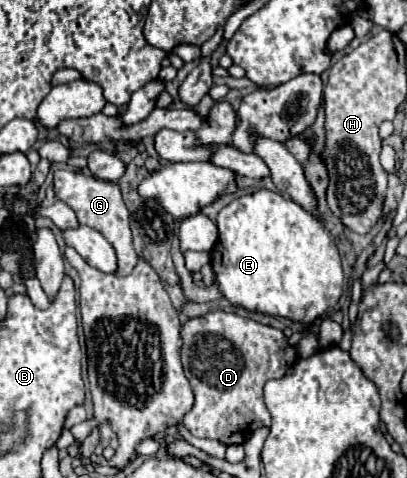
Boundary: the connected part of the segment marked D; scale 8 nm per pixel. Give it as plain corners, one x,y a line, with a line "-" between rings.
211,311
205,317
189,319
181,329
181,339
183,371
195,393
195,405
183,419
191,435
241,445
255,429
271,425
263,403
263,385
269,379
281,379
289,369
283,331
235,313

